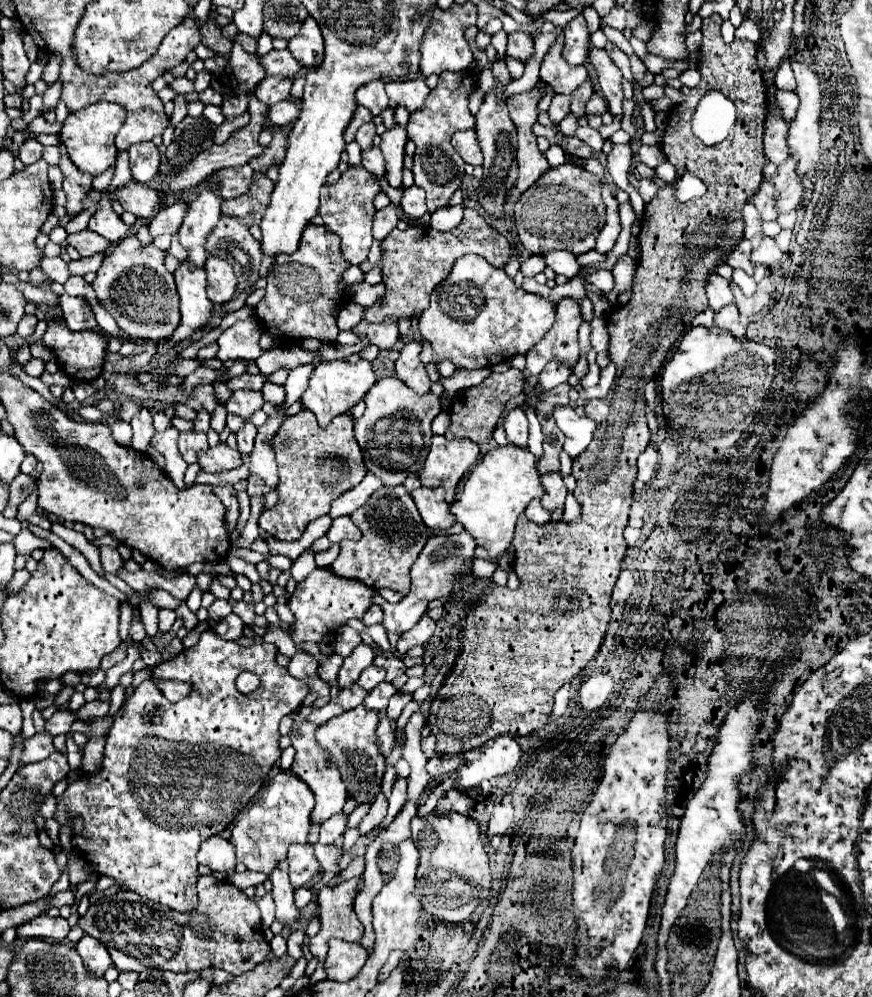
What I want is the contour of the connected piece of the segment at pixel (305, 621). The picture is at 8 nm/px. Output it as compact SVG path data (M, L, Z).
M314 569L296 585L296 591L288 601L290 611L296 615L296 631L292 635L294 643L320 643L326 633L334 631L334 627L342 627L348 619L362 619L372 603L372 595L374 591L368 591L368 585L362 585L360 581L338 577L330 569Z

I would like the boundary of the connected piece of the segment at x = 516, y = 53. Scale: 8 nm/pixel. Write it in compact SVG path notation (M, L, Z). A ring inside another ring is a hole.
M510 33L508 35L508 49L506 55L512 59L518 59L520 63L528 63L534 55L534 43L528 33Z

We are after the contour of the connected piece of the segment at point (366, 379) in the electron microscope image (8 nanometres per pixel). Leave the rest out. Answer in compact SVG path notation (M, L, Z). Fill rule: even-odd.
M368 361L320 363L320 365L314 367L314 371L308 379L308 389L304 391L300 401L302 401L304 409L308 409L316 415L318 425L326 427L326 425L330 425L330 421L334 417L348 413L364 397L364 393L374 385L374 381L376 381L376 375L374 375L372 365Z

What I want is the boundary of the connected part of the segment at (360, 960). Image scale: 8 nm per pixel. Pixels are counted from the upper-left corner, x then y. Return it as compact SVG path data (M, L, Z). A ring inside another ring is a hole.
M340 939L330 941L330 951L326 957L326 975L332 981L350 981L366 963L366 949L358 943L348 943Z

